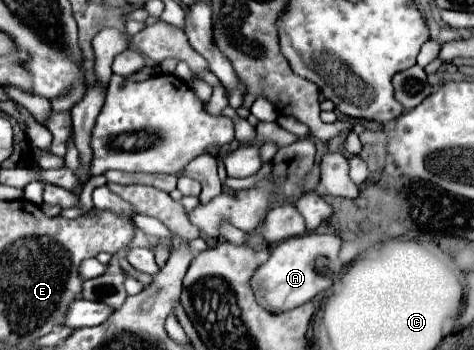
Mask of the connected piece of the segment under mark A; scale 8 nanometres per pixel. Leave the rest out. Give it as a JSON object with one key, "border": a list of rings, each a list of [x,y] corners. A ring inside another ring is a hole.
{"border":[[[306,233],[306,235],[298,235],[298,237],[282,241],[272,251],[270,259],[254,273],[254,279],[252,279],[252,285],[258,293],[262,307],[272,313],[290,311],[306,301],[312,301],[320,291],[330,289],[334,281],[328,275],[318,273],[314,261],[318,257],[326,257],[332,263],[332,267],[336,265],[336,269],[340,271],[342,269],[338,259],[340,245],[342,245],[342,239],[338,235],[318,235],[318,233]]]}

